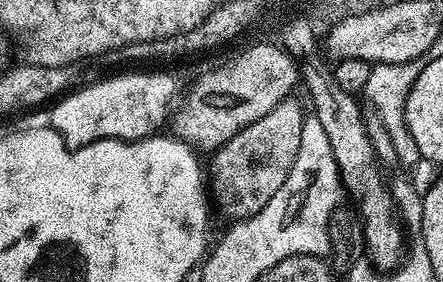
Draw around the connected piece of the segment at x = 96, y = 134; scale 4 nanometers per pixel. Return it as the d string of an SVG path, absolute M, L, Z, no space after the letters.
M120 73L117 77L108 77L105 81L96 81L85 89L79 89L63 94L51 106L51 128L55 129L71 150L81 149L95 141L141 141L143 137L159 134L163 130L160 128L169 120L177 100L176 77L172 73Z

